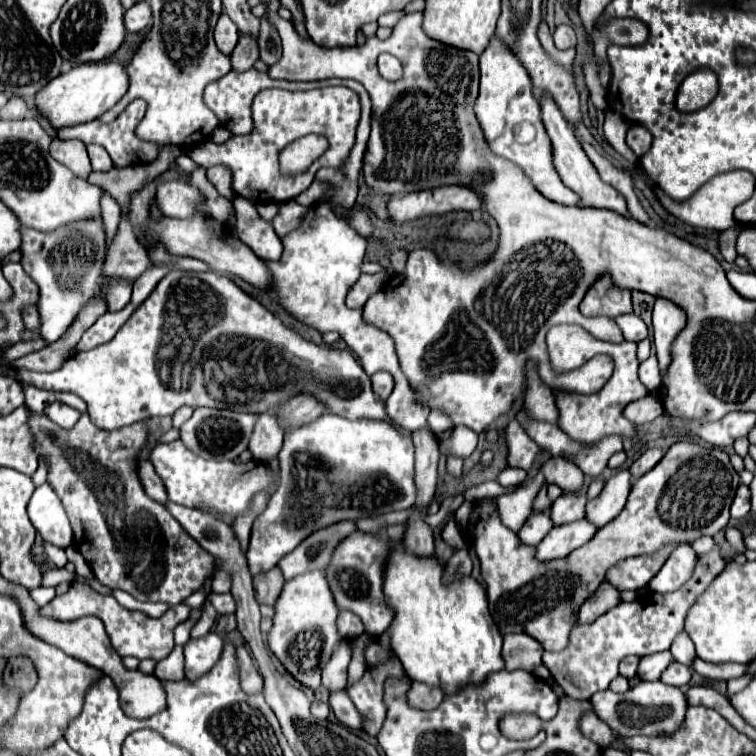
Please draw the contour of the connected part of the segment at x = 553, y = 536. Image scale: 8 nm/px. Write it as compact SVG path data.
M578 520L574 524L562 524L562 526L554 526L548 536L536 546L538 552L538 560L554 560L554 558L564 558L568 556L572 550L580 548L582 544L586 544L594 534L596 534L596 526L590 524L590 520Z

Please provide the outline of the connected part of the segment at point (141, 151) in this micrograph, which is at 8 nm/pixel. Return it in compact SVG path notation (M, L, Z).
M134 100L112 124L102 124L100 120L94 122L86 122L78 124L78 126L66 126L58 130L58 138L60 140L70 140L70 138L78 138L84 144L100 144L106 148L106 152L110 154L114 166L136 166L136 164L146 164L158 158L160 154L160 144L156 142L148 142L148 140L138 140L138 136L134 136L134 128L138 128L138 124L142 122L142 116L146 112L146 102L144 100Z

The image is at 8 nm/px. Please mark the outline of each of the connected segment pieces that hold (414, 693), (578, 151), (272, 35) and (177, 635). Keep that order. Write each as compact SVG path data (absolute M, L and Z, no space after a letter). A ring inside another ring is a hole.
M412 682L406 700L410 706L418 708L418 710L434 710L438 708L438 704L442 702L442 692L438 688L430 688L422 682Z
M544 94L540 96L540 108L542 108L542 122L544 122L544 128L550 136L550 142L552 142L552 148L554 148L554 166L556 166L556 172L558 176L562 178L562 182L574 190L576 194L580 194L580 206L592 206L592 208L606 208L606 210L614 210L618 214L628 214L626 210L626 200L620 192L616 192L610 184L606 184L600 176L598 176L598 170L592 166L592 162L588 160L588 156L584 154L580 142L576 140L570 124L566 122L564 114L560 112L558 104L552 100L550 94Z
M268 16L260 18L260 34L258 34L258 46L260 46L260 60L264 60L268 66L280 60L282 56L282 42L278 36L278 30L268 22Z
M188 618L182 624L178 624L178 628L174 628L174 640L178 646L184 646L190 640L192 626L194 626L194 618Z

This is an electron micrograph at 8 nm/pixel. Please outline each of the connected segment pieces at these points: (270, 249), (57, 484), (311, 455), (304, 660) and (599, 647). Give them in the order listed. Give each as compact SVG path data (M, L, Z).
M238 196L234 200L234 210L236 210L236 236L252 248L252 252L262 258L262 260L278 260L282 256L282 240L276 236L274 228L270 222L264 222L254 204L250 200Z
M32 412L30 428L34 446L40 456L48 458L48 482L60 496L74 530L74 546L84 556L96 580L110 588L120 588L140 602L164 602L168 606L184 602L190 594L200 590L206 578L214 572L214 558L200 548L200 544L170 516L170 512L152 500L138 478L138 452L148 442L146 422L122 426L118 430L96 428L88 414L82 414L72 430L54 424L46 414Z
M326 412L318 420L304 426L284 428L284 446L280 450L280 488L272 496L268 508L254 520L252 538L246 552L250 574L268 572L282 556L292 552L316 528L324 528L338 520L360 520L388 514L390 510L406 510L416 502L414 482L414 444L410 434L400 434L392 424L382 420L348 420Z
M326 568L306 572L288 580L276 602L274 626L268 632L268 648L280 658L284 668L304 686L320 686L320 668L330 658L340 636L336 630L338 606L326 580Z
M716 544L712 552L698 556L692 578L668 594L646 594L644 598L636 598L632 602L622 602L602 618L590 624L578 624L578 628L570 634L570 644L562 652L544 652L542 662L554 676L554 680L562 686L564 694L574 700L590 700L594 692L606 690L608 684L618 676L618 666L622 658L636 654L646 656L654 652L668 650L674 642L674 636L684 630L684 616L692 602L706 590L706 586L724 570L726 558Z

